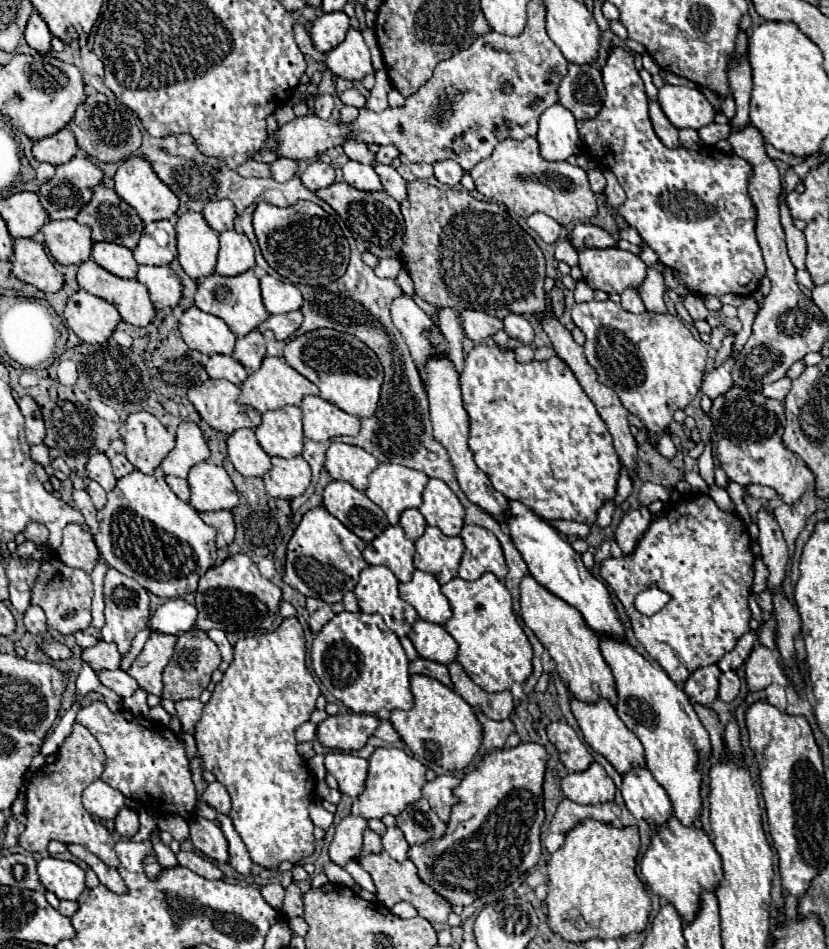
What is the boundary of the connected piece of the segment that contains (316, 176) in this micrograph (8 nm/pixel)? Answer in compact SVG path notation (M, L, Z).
M312 162L300 176L300 182L308 190L320 190L334 182L334 168L326 162Z

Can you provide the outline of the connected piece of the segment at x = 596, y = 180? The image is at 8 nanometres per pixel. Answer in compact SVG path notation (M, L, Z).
M599 168L590 169L587 171L588 180L590 182L591 190L595 193L602 193L606 186L606 179Z

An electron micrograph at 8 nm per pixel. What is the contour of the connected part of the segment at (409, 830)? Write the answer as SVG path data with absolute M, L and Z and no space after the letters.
M428 800L410 804L398 818L398 828L404 832L410 846L420 846L430 840L438 840L446 832L446 824L432 812Z

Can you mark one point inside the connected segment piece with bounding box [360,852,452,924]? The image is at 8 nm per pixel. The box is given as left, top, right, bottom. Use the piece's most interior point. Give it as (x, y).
(394, 882)

